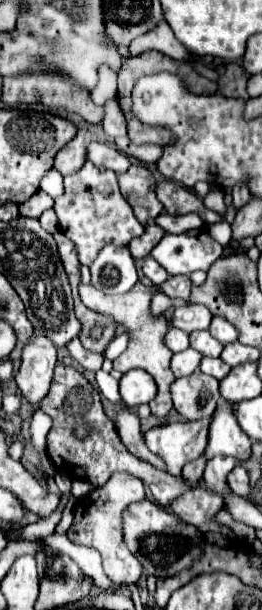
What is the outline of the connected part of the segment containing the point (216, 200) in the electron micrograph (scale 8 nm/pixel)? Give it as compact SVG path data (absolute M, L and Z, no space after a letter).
M213 186L213 188L209 190L209 194L203 198L203 202L205 202L207 208L211 208L211 210L219 212L221 216L225 216L225 212L227 212L227 204L225 204L225 198L223 198L223 196L225 196L223 190L217 188L217 186Z

